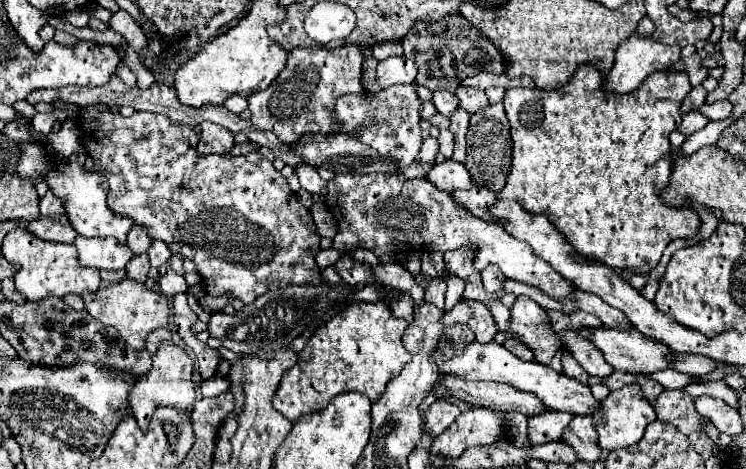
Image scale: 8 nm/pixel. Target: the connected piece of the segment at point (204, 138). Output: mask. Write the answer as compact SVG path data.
M211 121L201 123L201 139L197 143L197 153L199 155L209 155L209 153L229 153L231 147L235 145L233 133L221 125L215 125Z

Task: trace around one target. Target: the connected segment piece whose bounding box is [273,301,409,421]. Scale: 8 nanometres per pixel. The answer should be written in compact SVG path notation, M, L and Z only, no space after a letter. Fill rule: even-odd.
M383 301L351 303L309 339L297 365L283 375L273 395L273 407L289 421L297 421L301 415L325 409L335 395L347 391L359 391L375 403L387 383L409 363L409 353L401 345L405 327L407 321L393 317Z

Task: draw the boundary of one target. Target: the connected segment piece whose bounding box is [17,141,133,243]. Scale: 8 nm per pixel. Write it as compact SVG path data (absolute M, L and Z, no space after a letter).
M19 141L19 161L17 161L17 175L21 179L43 179L49 187L51 193L55 193L61 201L63 207L67 211L69 223L71 227L83 235L83 237L115 237L117 241L125 243L125 237L129 233L129 229L133 227L133 219L129 217L117 217L105 203L107 199L107 191L109 191L109 183L107 177L103 173L93 173L83 169L83 165L79 165L77 161L65 159L65 161L57 161L57 157L53 157L47 147L39 141Z

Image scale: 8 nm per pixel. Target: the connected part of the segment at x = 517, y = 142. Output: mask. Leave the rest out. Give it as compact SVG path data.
M585 63L563 87L551 91L539 87L509 89L505 93L503 103L511 123L513 161L507 185L497 197L513 199L529 213L547 215L581 255L595 257L609 267L651 273L671 241L695 235L701 225L697 211L669 207L661 199L673 163L669 133L681 123L679 105L691 91L691 85L685 71L655 71L633 93L613 93L603 85L603 73L595 65Z

